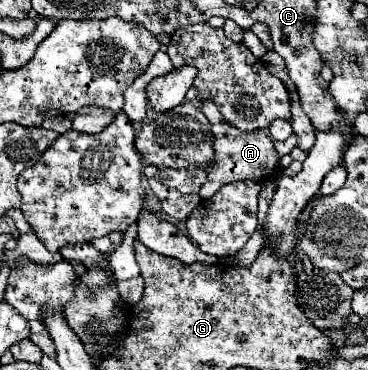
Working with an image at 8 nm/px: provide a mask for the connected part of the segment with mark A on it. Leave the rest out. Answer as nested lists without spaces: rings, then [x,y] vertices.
[[[203,103],[201,111],[211,121],[213,137],[215,137],[215,155],[213,155],[211,165],[207,167],[207,183],[199,191],[201,199],[211,199],[211,195],[215,195],[223,185],[239,181],[239,179],[263,179],[263,181],[267,181],[267,179],[277,177],[279,157],[275,153],[271,137],[265,131],[245,133],[245,131],[231,127],[229,123],[223,123],[223,119],[219,119],[219,109],[215,107],[215,103]]]

